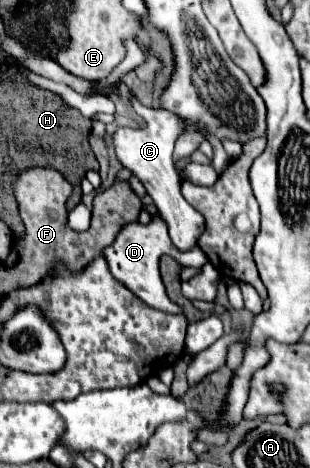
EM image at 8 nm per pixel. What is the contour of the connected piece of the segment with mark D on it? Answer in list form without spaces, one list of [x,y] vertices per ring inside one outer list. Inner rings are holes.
[[[154,216],[150,220],[150,224],[146,224],[146,226],[140,222],[126,224],[118,232],[116,240],[108,248],[104,248],[104,258],[108,262],[110,274],[114,278],[118,278],[120,284],[124,284],[128,290],[132,290],[148,306],[158,308],[158,310],[168,312],[168,314],[184,314],[182,308],[166,296],[166,288],[164,288],[162,278],[160,278],[160,256],[166,252],[178,252],[178,248],[172,244],[172,240],[168,236],[166,222],[162,222],[160,216]]]

